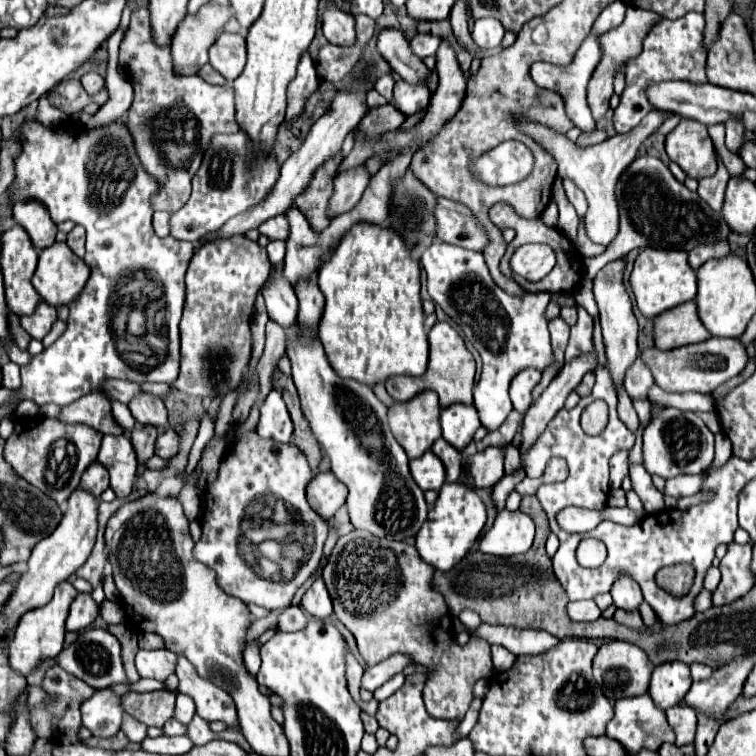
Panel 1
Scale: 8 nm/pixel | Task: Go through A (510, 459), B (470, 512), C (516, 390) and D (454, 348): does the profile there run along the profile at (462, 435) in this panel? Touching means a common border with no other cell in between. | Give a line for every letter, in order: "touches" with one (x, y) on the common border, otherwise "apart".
A: apart
B: apart
C: apart
D: touches (458, 402)

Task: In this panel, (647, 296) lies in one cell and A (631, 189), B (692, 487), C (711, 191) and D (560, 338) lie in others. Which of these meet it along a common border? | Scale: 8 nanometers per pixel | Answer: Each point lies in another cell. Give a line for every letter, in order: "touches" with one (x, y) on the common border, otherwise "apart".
A: touches (664, 249)
B: apart
C: apart
D: apart

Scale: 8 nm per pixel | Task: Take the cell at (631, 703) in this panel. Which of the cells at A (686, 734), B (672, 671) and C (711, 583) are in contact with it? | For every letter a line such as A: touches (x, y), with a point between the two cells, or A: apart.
A: touches (670, 727)
B: touches (653, 702)
C: apart

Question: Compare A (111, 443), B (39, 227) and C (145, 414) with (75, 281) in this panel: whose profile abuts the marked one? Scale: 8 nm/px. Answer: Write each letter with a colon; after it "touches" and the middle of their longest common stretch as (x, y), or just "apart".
A: apart
B: touches (47, 247)
C: apart

